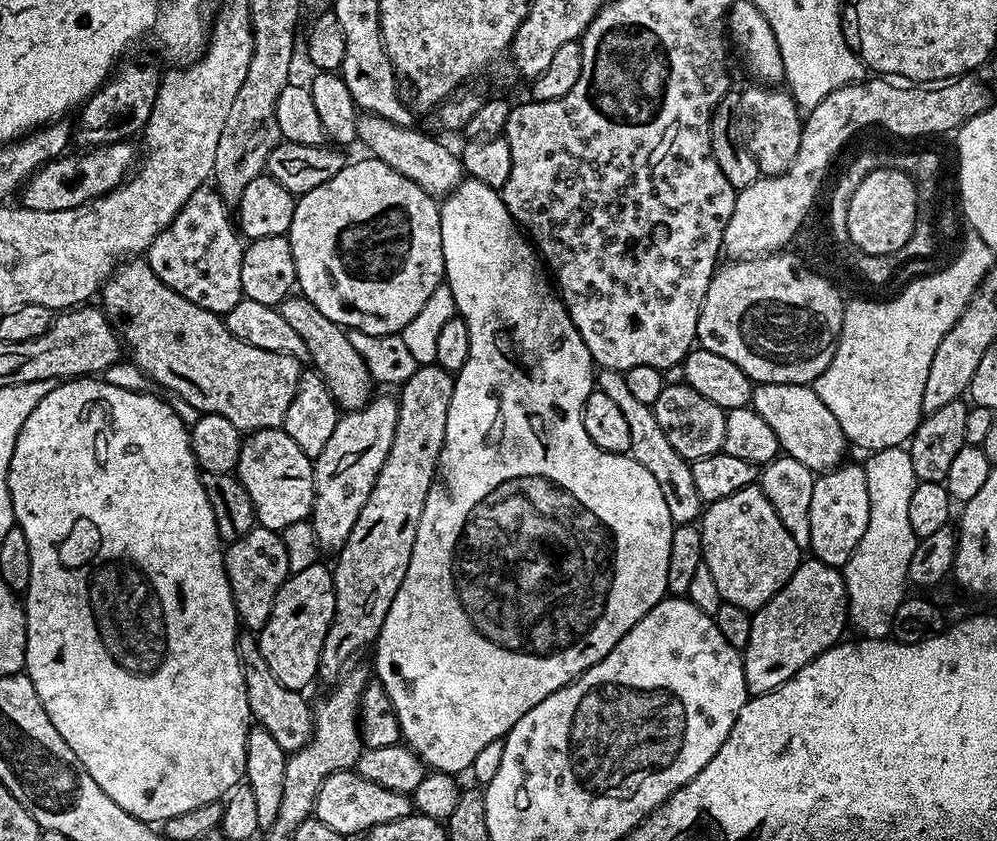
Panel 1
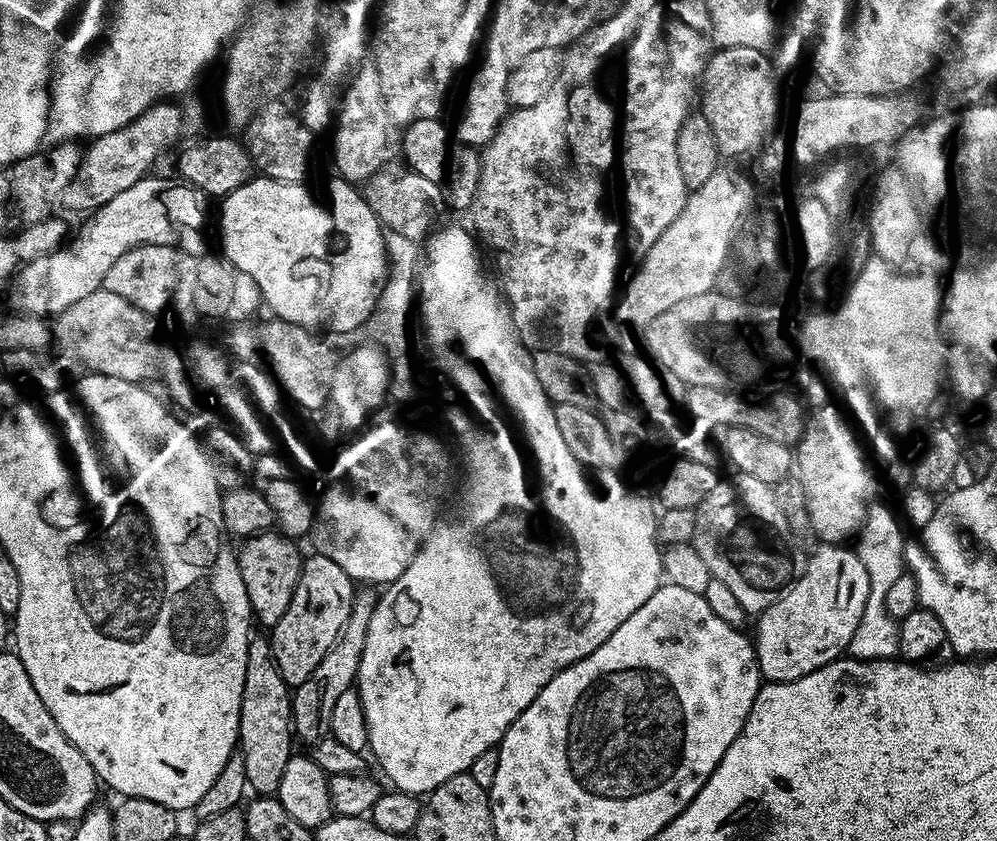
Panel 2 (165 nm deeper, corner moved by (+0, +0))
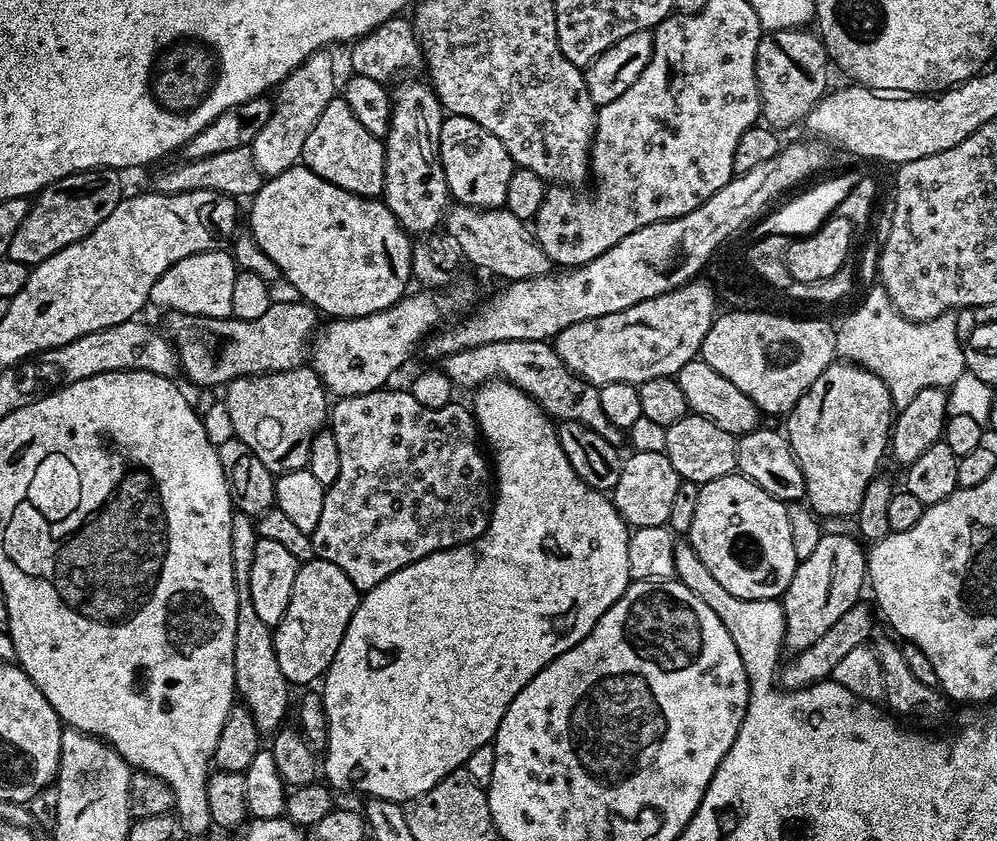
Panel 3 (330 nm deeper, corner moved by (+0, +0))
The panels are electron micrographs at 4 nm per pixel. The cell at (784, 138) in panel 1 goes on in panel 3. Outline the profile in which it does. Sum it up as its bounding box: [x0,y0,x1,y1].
[756,28,830,130]

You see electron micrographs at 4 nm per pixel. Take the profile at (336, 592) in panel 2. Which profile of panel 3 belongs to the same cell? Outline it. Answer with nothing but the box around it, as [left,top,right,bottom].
[272,558,361,686]

